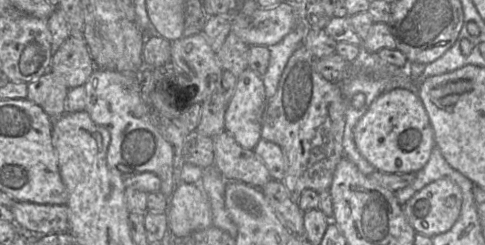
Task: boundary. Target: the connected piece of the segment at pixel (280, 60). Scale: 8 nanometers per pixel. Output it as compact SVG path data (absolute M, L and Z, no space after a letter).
M301 18L295 28L279 43L269 46L270 61L266 72L262 76L267 101L275 94L280 76L290 56L304 45L304 39L310 30L310 27Z

